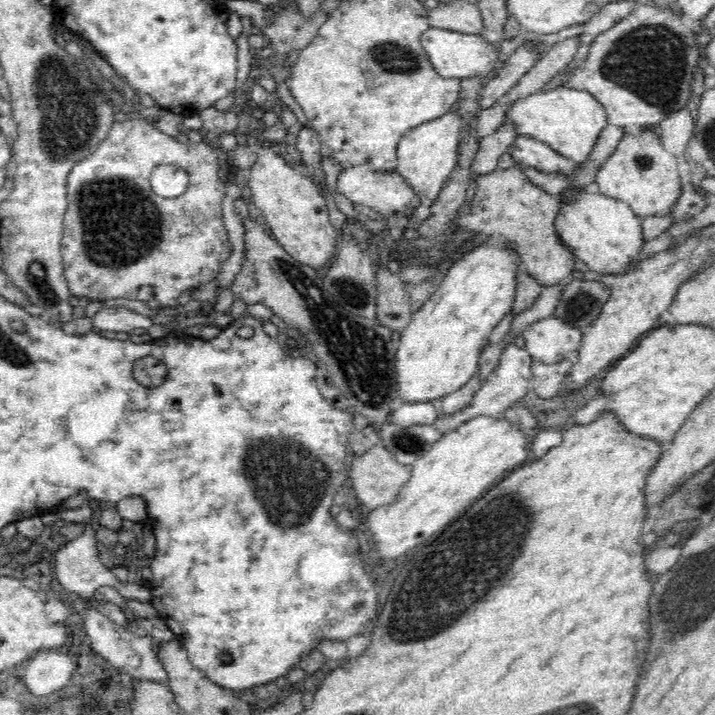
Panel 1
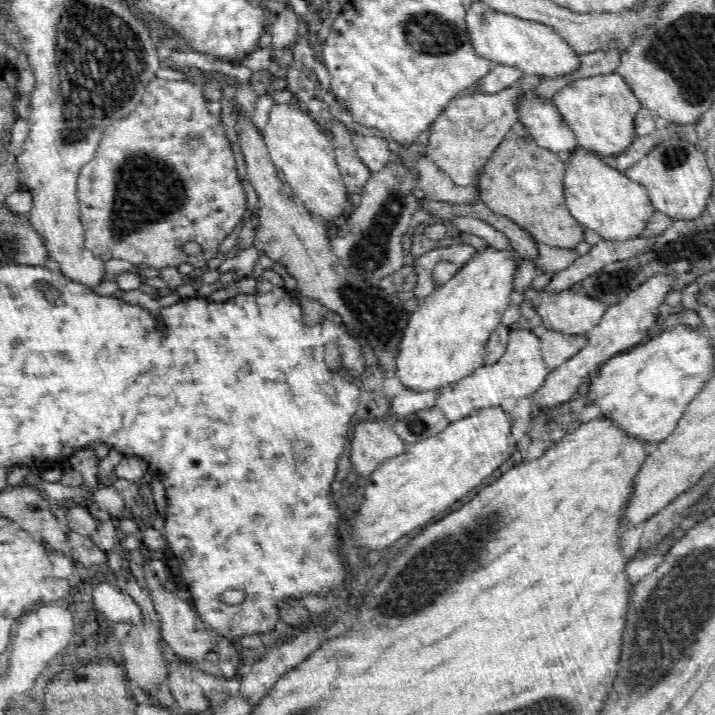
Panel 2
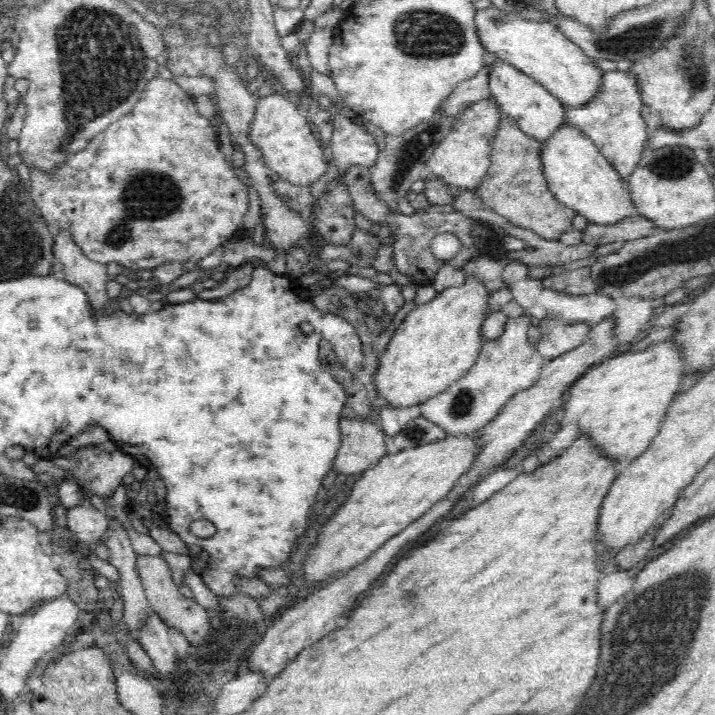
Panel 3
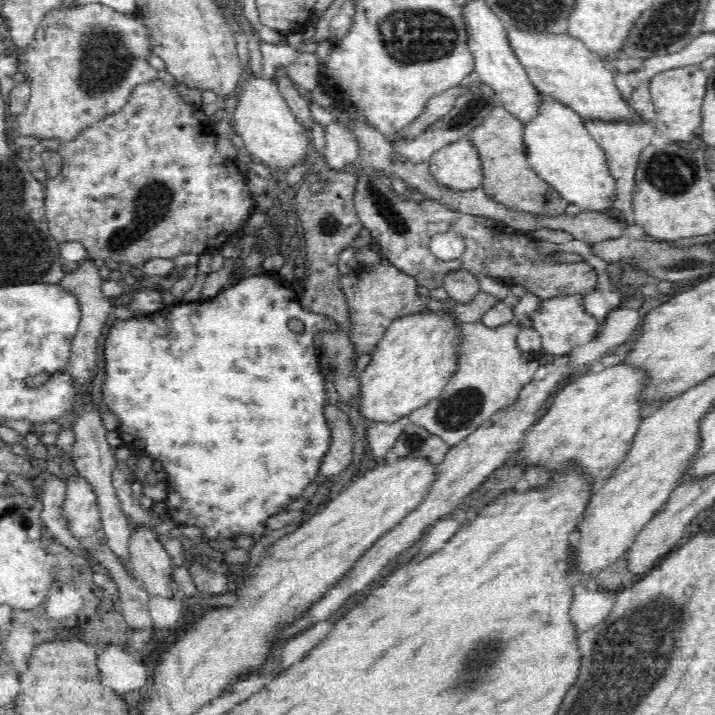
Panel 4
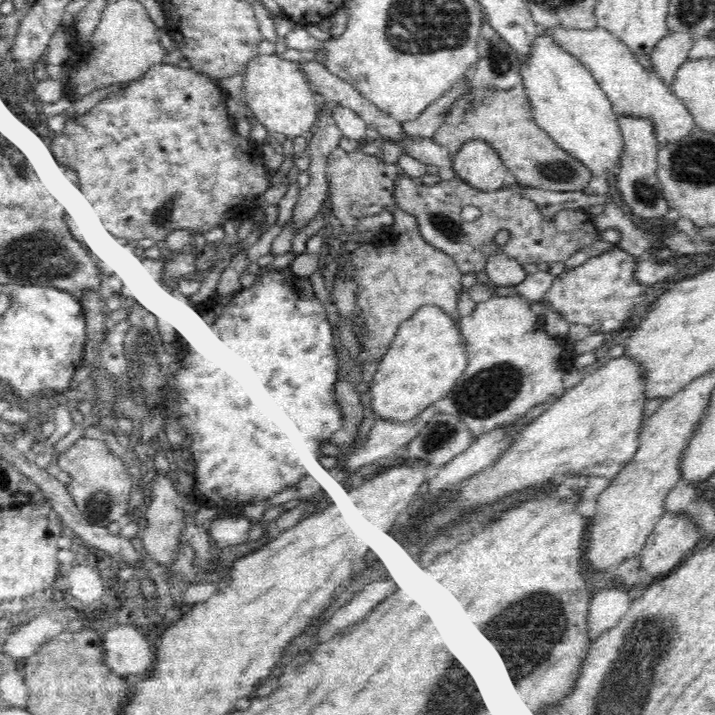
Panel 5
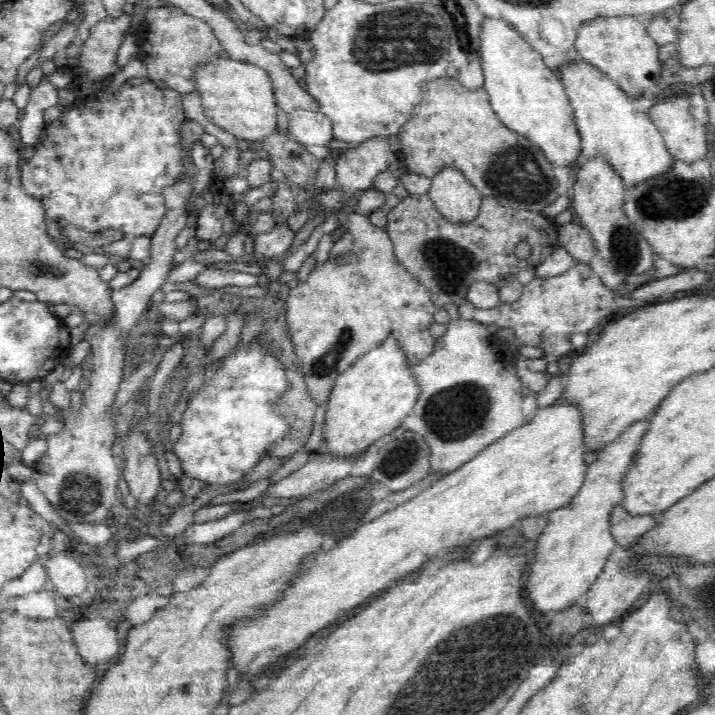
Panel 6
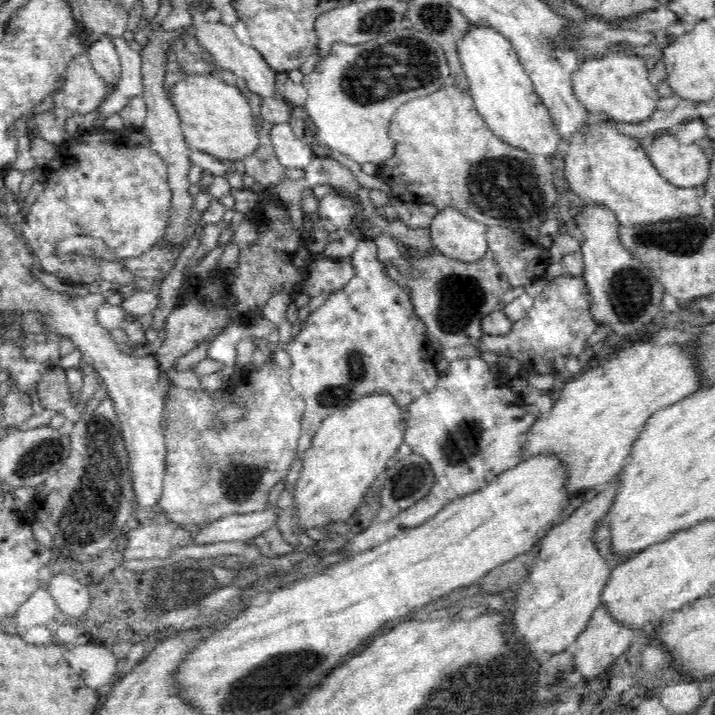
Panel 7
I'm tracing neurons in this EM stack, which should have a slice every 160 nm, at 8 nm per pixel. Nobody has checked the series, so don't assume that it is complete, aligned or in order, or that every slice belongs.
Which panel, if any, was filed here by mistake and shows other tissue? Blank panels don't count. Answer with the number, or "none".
none

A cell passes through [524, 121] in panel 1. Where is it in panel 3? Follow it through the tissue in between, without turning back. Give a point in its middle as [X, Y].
[613, 122]

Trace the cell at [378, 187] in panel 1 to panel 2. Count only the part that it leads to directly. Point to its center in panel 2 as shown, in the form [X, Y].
[376, 152]

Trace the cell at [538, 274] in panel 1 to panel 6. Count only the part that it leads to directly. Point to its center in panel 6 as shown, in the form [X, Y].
[454, 126]

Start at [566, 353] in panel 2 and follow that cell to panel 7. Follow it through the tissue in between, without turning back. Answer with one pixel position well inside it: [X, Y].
[558, 326]

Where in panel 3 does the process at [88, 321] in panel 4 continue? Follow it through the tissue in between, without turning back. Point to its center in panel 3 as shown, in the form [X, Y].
[91, 277]

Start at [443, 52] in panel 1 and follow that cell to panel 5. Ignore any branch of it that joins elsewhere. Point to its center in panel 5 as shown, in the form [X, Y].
[635, 92]

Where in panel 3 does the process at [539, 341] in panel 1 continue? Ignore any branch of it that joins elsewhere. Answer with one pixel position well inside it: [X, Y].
[542, 303]

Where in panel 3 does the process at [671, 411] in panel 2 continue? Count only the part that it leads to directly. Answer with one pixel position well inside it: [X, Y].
[619, 404]

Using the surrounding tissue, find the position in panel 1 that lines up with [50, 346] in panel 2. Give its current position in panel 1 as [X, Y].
[33, 390]

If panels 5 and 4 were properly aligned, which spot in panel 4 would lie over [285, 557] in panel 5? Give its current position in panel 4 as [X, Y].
[264, 564]

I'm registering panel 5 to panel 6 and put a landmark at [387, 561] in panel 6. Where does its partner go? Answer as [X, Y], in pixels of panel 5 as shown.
[422, 541]

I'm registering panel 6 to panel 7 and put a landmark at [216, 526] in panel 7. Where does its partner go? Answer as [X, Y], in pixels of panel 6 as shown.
[210, 494]

